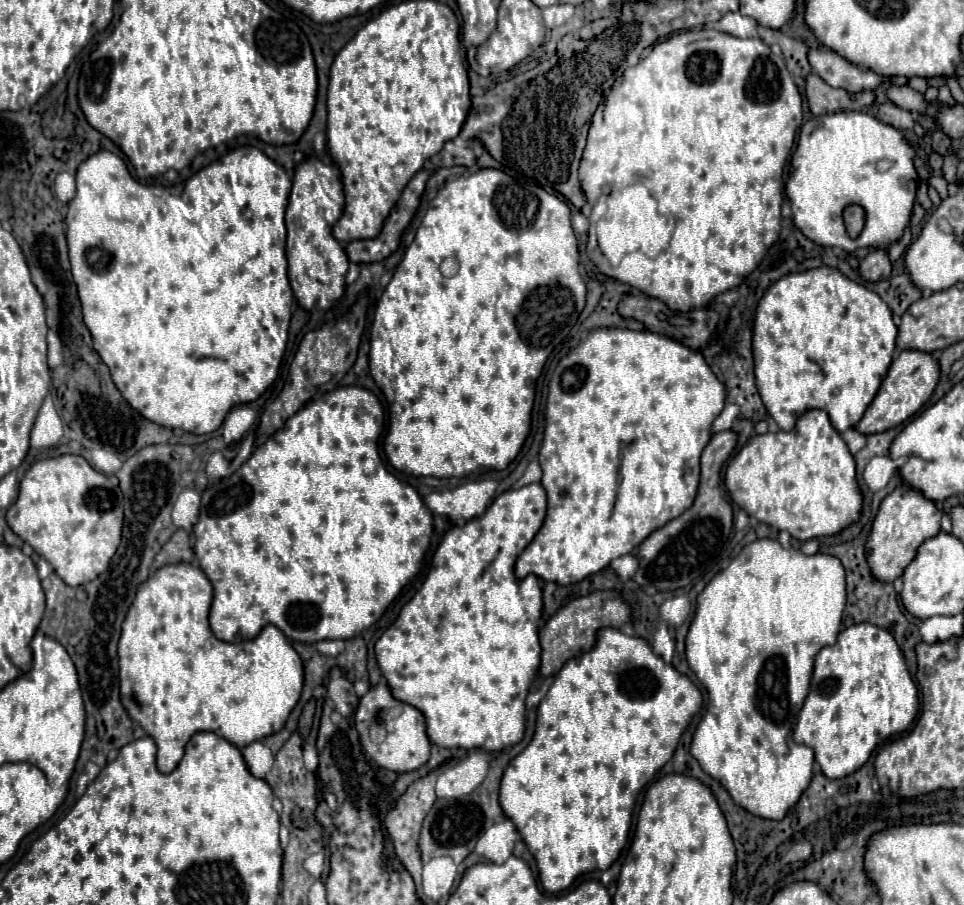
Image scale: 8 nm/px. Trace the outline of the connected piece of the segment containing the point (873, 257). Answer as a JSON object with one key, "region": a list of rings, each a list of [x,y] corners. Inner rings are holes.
{"region":[[[872,249],[866,259],[860,263],[860,275],[868,281],[880,281],[890,277],[892,263],[884,249]]]}

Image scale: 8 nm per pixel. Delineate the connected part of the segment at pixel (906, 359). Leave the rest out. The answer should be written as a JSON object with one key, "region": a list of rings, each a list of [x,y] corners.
{"region":[[[900,351],[896,355],[896,359],[892,361],[886,377],[882,379],[882,385],[880,385],[874,401],[870,403],[864,417],[860,419],[860,423],[856,423],[854,429],[862,435],[872,435],[872,433],[884,433],[888,429],[902,425],[906,419],[916,415],[924,407],[924,403],[930,399],[930,395],[938,383],[938,375],[940,375],[938,363],[928,353]]]}

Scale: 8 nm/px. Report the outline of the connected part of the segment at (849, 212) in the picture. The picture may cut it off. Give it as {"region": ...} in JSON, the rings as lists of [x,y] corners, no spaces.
{"region":[[[848,205],[844,209],[844,225],[846,225],[846,231],[850,237],[860,235],[864,221],[866,221],[866,215],[864,215],[864,209],[860,205]]]}

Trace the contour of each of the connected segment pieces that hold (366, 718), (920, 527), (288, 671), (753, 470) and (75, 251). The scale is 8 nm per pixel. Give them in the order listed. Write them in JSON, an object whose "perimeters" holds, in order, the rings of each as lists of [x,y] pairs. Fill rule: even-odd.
{"perimeters":[[[[384,681],[372,687],[360,699],[356,709],[356,729],[360,733],[360,743],[367,758],[390,771],[414,771],[422,767],[430,757],[430,741],[424,729],[424,715],[416,707],[394,699]]],[[[906,485],[894,489],[888,497],[884,497],[866,539],[866,561],[872,575],[882,583],[892,583],[894,579],[902,577],[906,565],[914,559],[920,543],[940,531],[940,517],[942,513],[932,501],[928,501],[920,491],[914,491]]],[[[190,563],[164,565],[140,583],[140,591],[136,591],[136,599],[122,623],[118,643],[120,699],[128,715],[156,741],[156,765],[160,773],[176,769],[184,755],[184,745],[198,731],[214,731],[240,749],[280,731],[302,693],[302,661],[278,627],[268,625],[260,635],[242,643],[220,641],[208,625],[210,603],[212,585],[202,569]]],[[[812,409],[800,415],[792,431],[754,435],[748,445],[744,445],[728,463],[724,483],[732,501],[740,505],[748,515],[776,527],[778,531],[788,531],[800,541],[834,535],[850,523],[858,521],[862,511],[862,493],[856,481],[854,457],[850,455],[848,445],[840,433],[832,427],[826,411],[820,409]]],[[[238,147],[200,169],[183,182],[163,187],[162,185],[142,184],[136,181],[124,159],[110,153],[98,151],[80,163],[76,171],[76,195],[68,203],[66,215],[66,239],[72,263],[72,277],[78,287],[78,297],[82,303],[84,323],[92,333],[94,349],[108,365],[112,381],[124,399],[146,419],[164,427],[180,427],[190,433],[212,433],[216,431],[228,411],[234,405],[256,401],[276,379],[280,361],[286,349],[288,323],[291,320],[292,289],[288,283],[288,263],[286,263],[286,225],[284,211],[288,203],[292,181],[286,175],[284,167],[268,159],[256,147]]]]}

